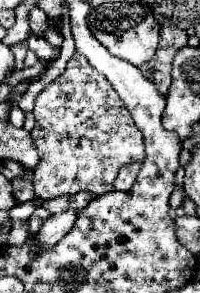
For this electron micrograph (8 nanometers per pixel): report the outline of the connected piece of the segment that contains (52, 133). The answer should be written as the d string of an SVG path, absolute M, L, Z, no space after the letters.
M74 53L64 73L38 93L34 119L32 141L40 155L34 171L34 191L44 201L78 191L103 195L113 190L122 165L144 161L144 141L134 119L106 77L80 53Z

